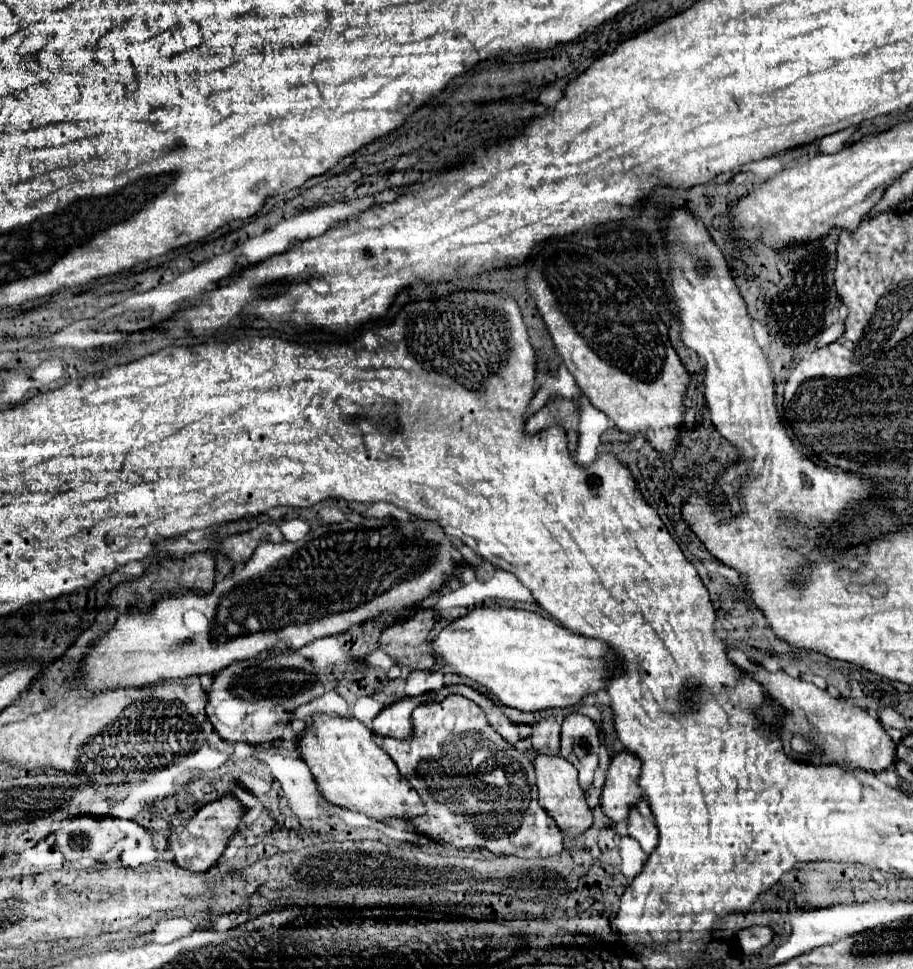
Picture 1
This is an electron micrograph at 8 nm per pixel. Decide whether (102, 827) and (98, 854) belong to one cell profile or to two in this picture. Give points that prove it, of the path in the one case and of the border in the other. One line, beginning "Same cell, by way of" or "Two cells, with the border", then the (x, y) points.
Same cell, by way of (98, 841)

